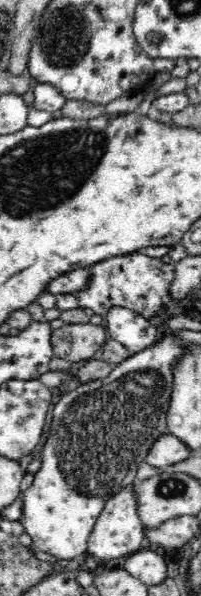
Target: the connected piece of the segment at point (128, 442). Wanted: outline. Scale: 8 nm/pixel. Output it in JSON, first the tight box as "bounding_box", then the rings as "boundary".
{"bounding_box":[18,334,185,560],"boundary":[[[171,334],[147,350],[116,364],[107,377],[81,383],[77,389],[61,397],[53,409],[49,436],[41,453],[40,470],[34,475],[32,486],[20,494],[21,517],[18,521],[33,541],[31,548],[60,560],[88,553],[89,536],[108,498],[137,481],[135,473],[139,463],[145,461],[151,445],[163,433],[169,432],[166,416],[173,387],[171,365],[181,357],[181,353],[185,353],[185,349],[185,345]]]}

